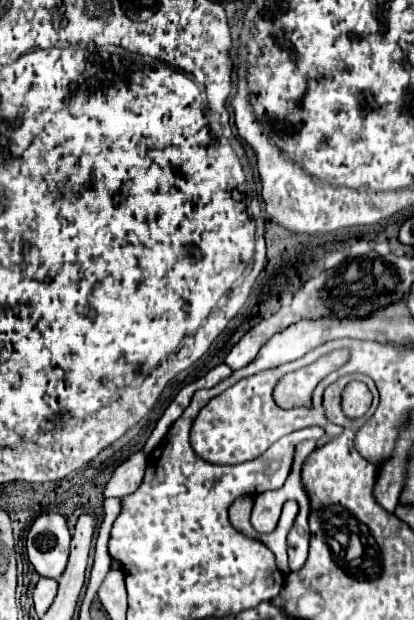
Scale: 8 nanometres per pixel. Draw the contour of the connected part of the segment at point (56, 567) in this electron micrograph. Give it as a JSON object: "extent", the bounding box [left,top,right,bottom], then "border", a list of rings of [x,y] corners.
{"extent":[27,514,71,580],"border":[[[41,514],[27,536],[27,556],[39,576],[59,580],[69,558],[71,534],[61,514]]]}

